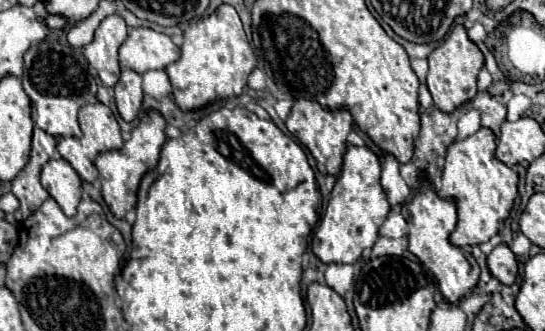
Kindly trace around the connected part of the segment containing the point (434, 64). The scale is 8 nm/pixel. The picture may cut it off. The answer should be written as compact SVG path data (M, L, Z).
M453 26L449 36L429 54L429 74L427 86L433 96L435 106L441 112L453 112L463 102L469 102L477 94L477 74L483 68L481 50L469 40L467 30L463 26Z

